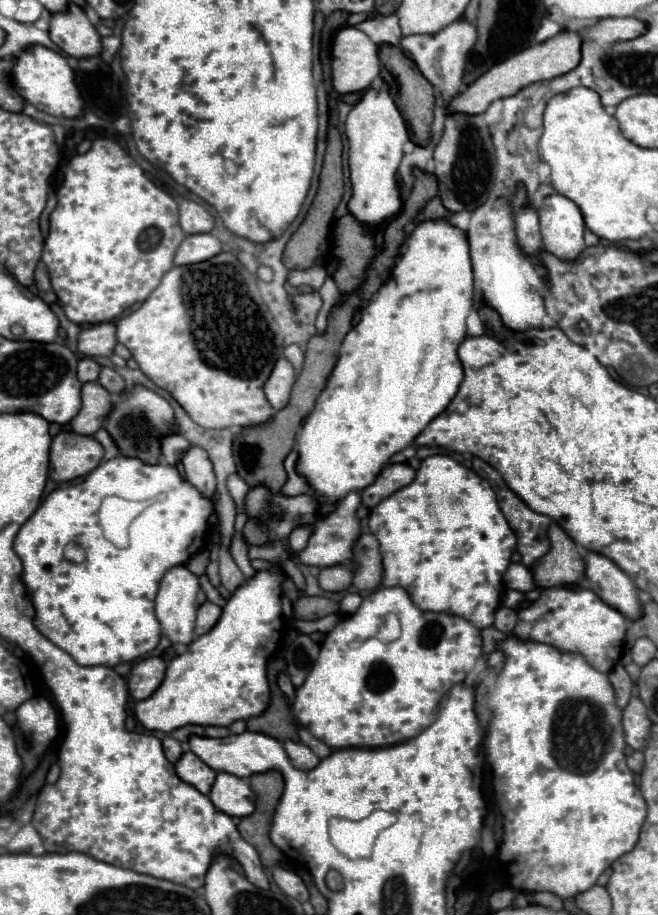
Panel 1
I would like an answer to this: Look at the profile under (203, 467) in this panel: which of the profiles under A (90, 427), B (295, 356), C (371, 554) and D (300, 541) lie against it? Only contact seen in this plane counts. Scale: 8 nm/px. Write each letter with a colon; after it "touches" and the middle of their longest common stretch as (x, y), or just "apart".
A: apart
B: apart
C: apart
D: apart

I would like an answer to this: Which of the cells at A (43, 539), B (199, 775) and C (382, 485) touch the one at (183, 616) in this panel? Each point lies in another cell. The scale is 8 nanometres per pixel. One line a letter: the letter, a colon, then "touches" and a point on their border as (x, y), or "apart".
A: touches (156, 594)
B: apart
C: apart

